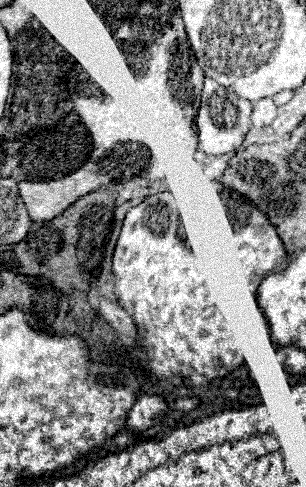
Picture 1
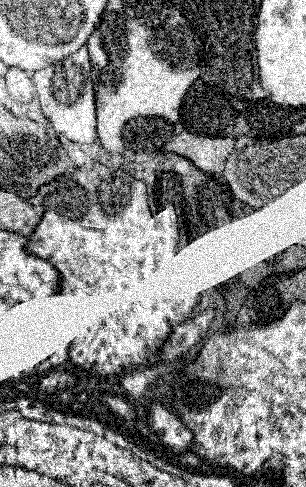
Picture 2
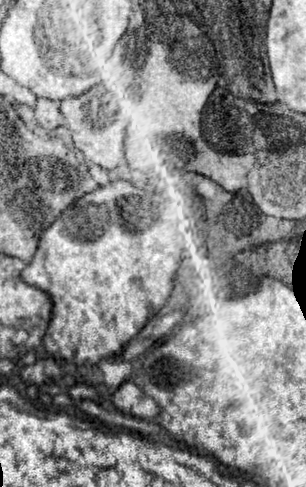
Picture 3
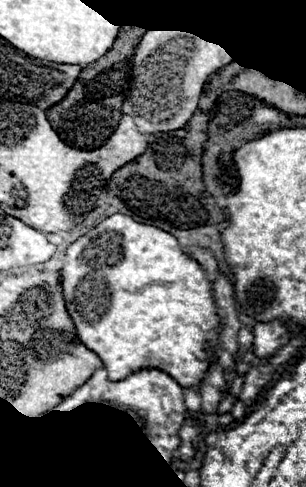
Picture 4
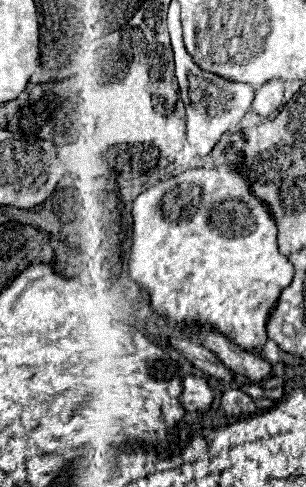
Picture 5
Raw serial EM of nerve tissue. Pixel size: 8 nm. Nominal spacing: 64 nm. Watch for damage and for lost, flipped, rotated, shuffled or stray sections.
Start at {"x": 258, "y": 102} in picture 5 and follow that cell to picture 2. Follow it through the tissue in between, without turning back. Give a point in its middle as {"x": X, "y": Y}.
{"x": 19, "y": 84}

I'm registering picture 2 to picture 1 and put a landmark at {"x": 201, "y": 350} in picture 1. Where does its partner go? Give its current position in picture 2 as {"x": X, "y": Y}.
{"x": 109, "y": 348}

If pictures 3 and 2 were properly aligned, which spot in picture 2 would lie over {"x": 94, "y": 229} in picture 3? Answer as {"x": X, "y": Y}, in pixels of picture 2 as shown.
{"x": 68, "y": 206}

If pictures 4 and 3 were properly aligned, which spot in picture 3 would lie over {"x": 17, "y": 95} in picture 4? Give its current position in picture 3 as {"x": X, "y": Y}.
{"x": 224, "y": 48}

